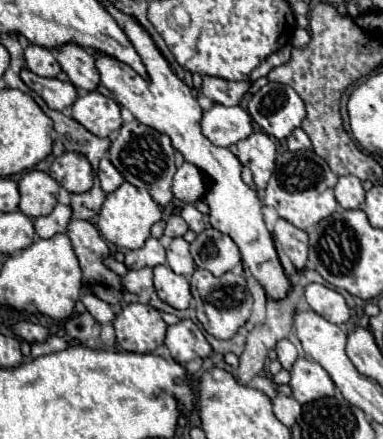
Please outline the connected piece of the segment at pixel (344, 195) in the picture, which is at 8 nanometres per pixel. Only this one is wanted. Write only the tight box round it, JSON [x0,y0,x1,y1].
[335,176,365,208]

